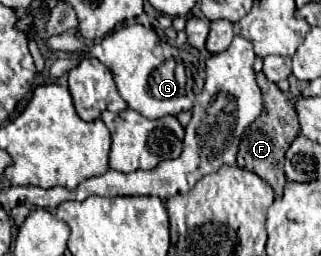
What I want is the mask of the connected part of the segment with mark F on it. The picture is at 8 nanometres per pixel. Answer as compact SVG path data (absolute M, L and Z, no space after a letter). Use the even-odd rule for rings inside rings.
M257 73L257 83L261 87L265 107L263 107L261 117L255 123L251 123L249 129L241 137L241 145L239 145L239 153L237 153L237 165L257 173L263 181L267 181L273 187L275 197L279 197L285 183L287 183L285 173L283 173L283 157L299 133L299 121L297 121L293 101L289 97L285 97L275 83L269 83L263 73Z

